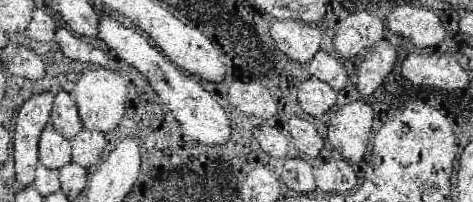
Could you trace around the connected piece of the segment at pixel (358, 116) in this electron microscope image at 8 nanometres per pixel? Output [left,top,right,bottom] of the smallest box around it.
[328,100,374,162]

